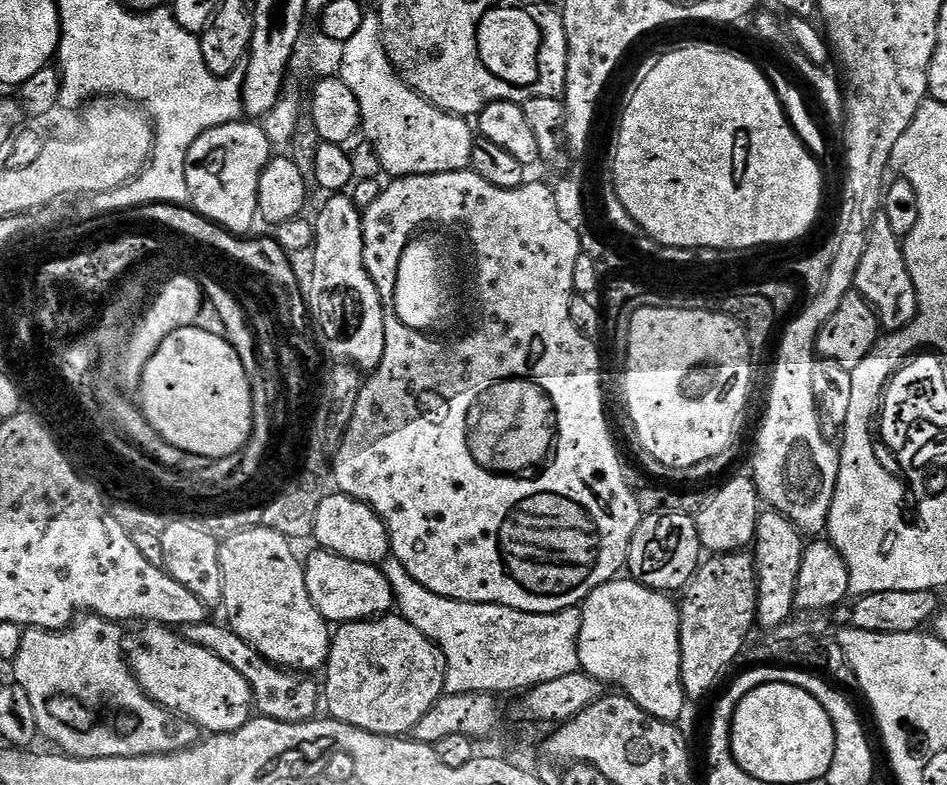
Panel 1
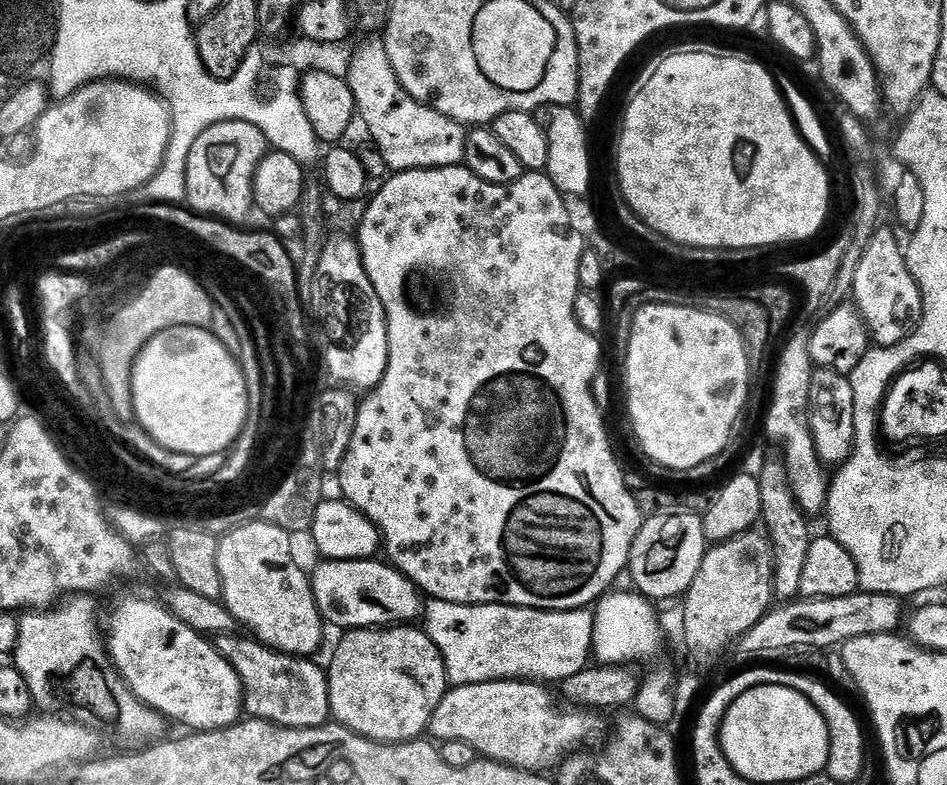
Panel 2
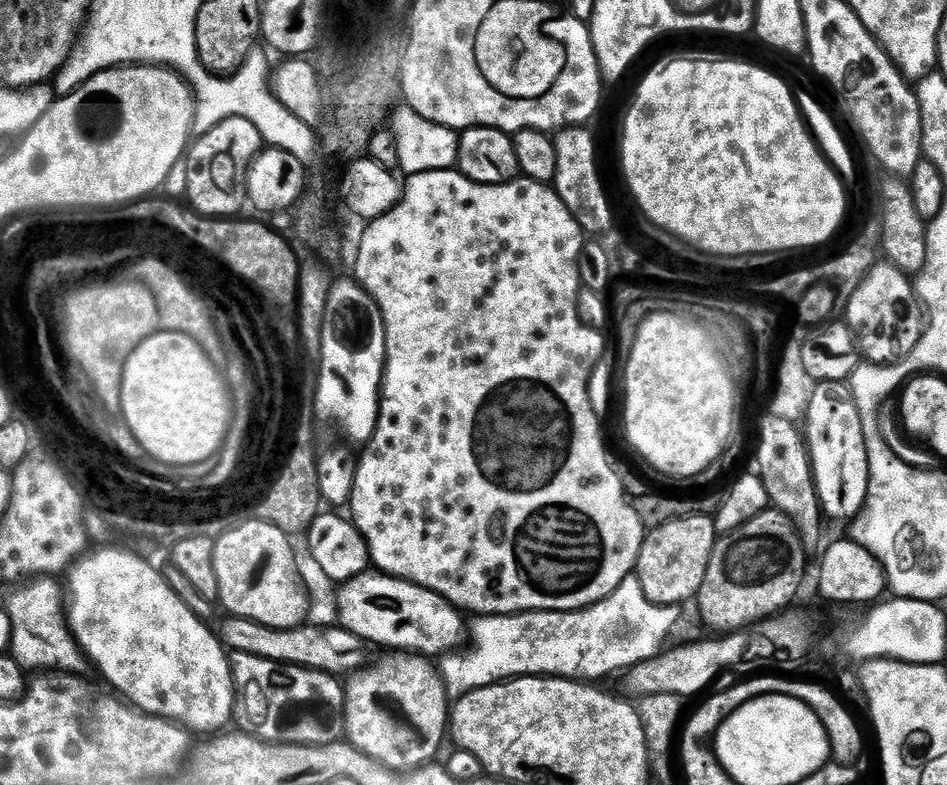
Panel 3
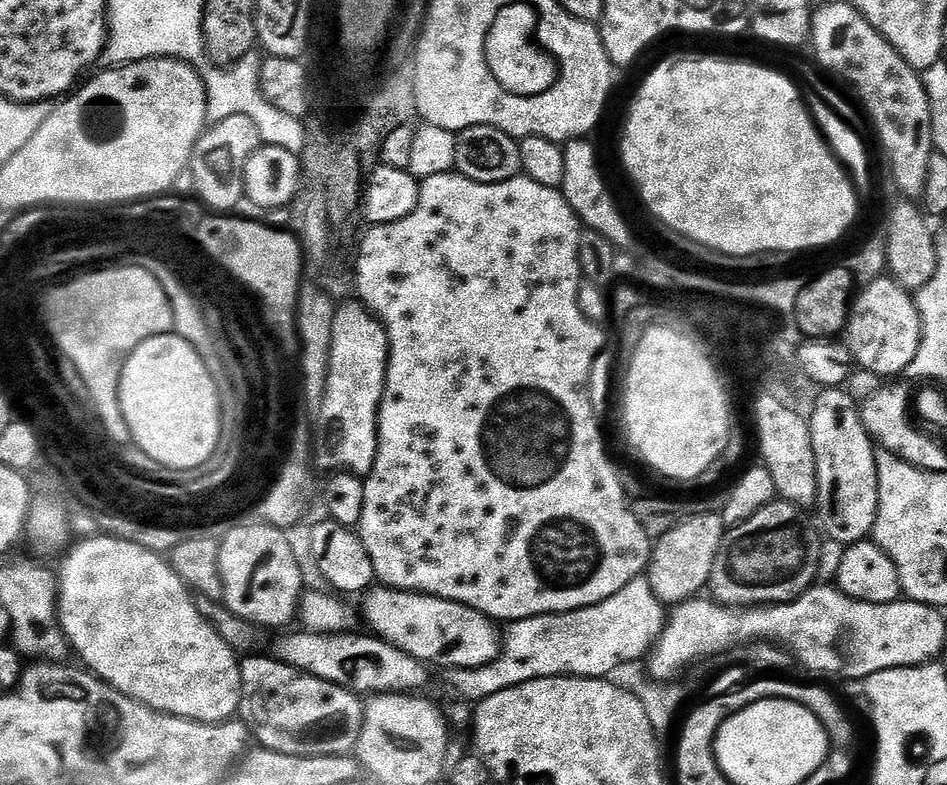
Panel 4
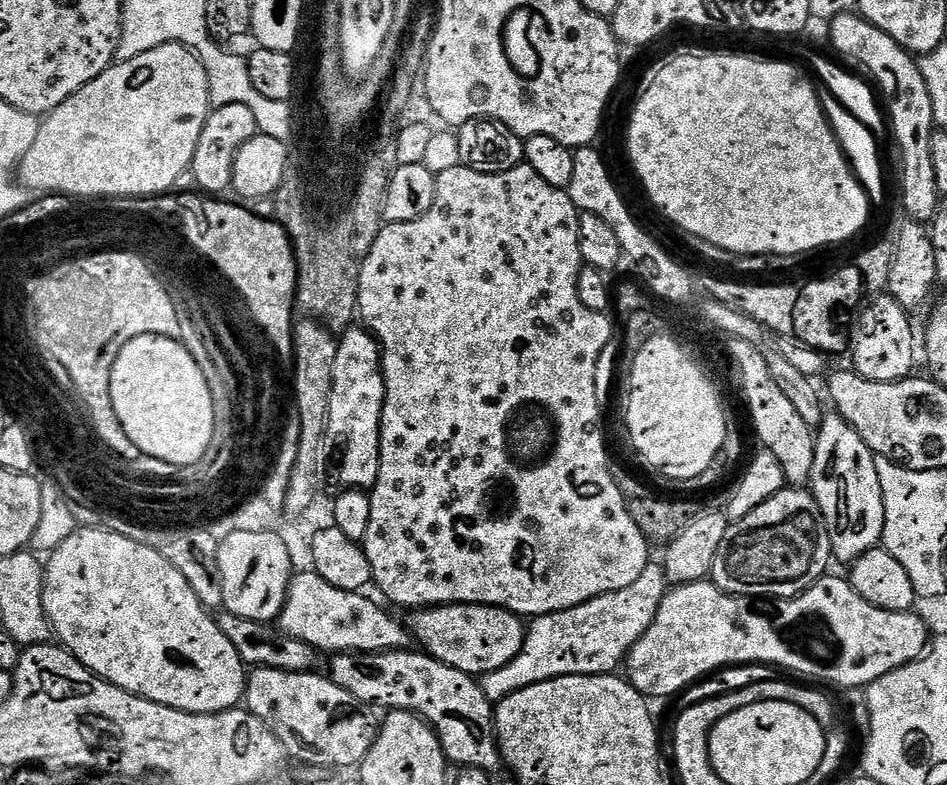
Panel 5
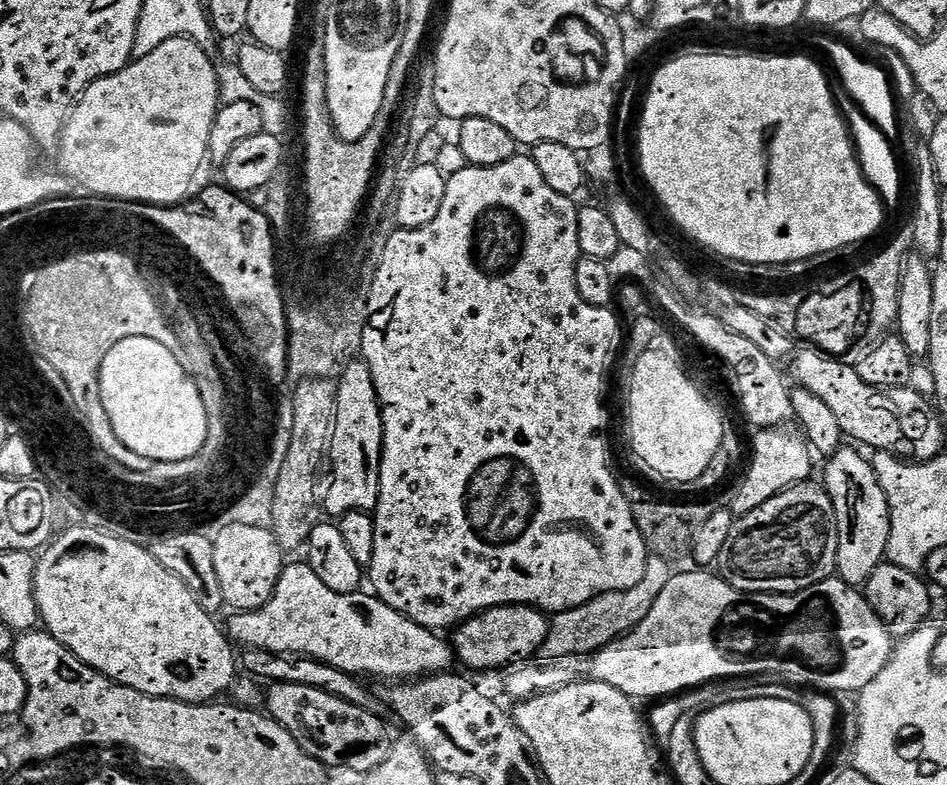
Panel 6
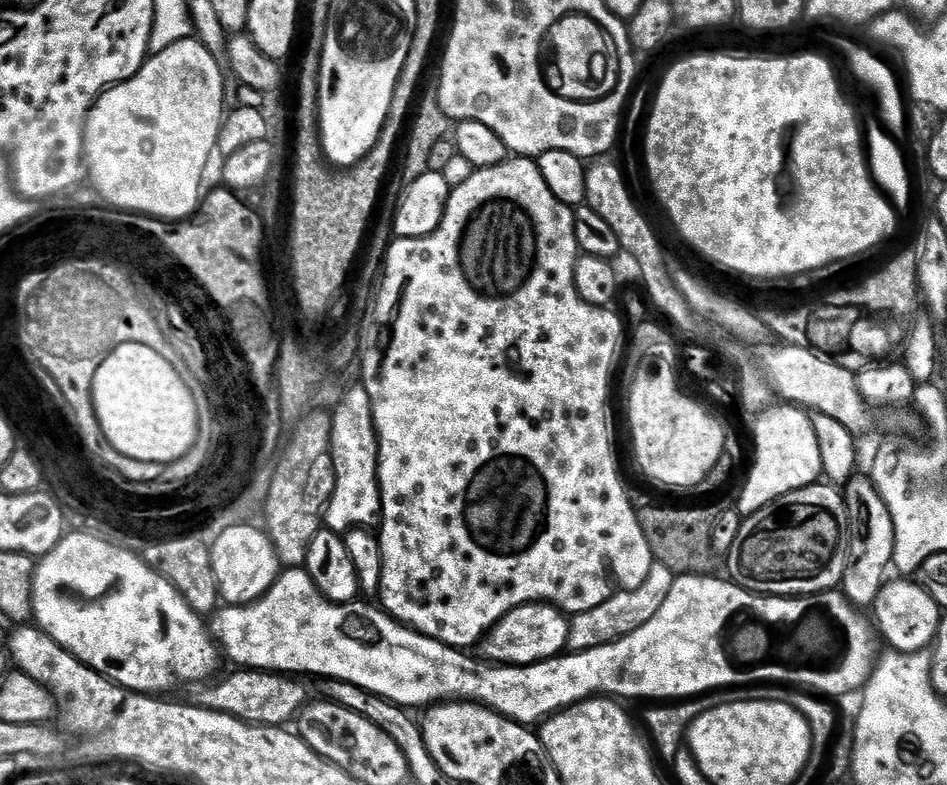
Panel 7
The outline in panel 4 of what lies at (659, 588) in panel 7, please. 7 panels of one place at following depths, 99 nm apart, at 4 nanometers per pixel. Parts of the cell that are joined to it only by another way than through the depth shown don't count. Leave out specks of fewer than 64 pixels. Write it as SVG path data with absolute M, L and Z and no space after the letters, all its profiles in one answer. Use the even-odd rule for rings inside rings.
M647 578L631 580L618 594L598 602L594 606L579 608L573 612L552 612L548 616L531 616L509 623L502 640L500 656L481 668L461 668L453 671L452 684L468 702L479 702L490 694L551 676L606 677L614 666L631 660L643 661L655 644L666 623L666 608L654 594Z

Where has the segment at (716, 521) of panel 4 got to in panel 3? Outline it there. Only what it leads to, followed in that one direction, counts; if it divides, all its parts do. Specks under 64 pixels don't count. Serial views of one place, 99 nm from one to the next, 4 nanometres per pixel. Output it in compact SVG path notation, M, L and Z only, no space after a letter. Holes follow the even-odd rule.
M683 516L674 522L666 522L666 526L651 529L645 535L634 573L640 579L646 598L661 606L684 606L691 596L692 599L699 597L700 587L706 578L706 570L710 566L710 558L712 551L716 549L717 539L716 521L712 516Z

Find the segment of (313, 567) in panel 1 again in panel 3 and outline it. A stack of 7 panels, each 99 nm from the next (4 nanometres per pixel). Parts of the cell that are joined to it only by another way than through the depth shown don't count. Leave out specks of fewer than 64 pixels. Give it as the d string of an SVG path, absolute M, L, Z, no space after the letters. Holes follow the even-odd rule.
M369 570L363 576L343 581L336 596L339 627L353 632L369 645L381 644L384 650L407 650L429 658L440 658L457 647L460 634L465 633L465 617L438 594L408 580L386 576L379 570Z

